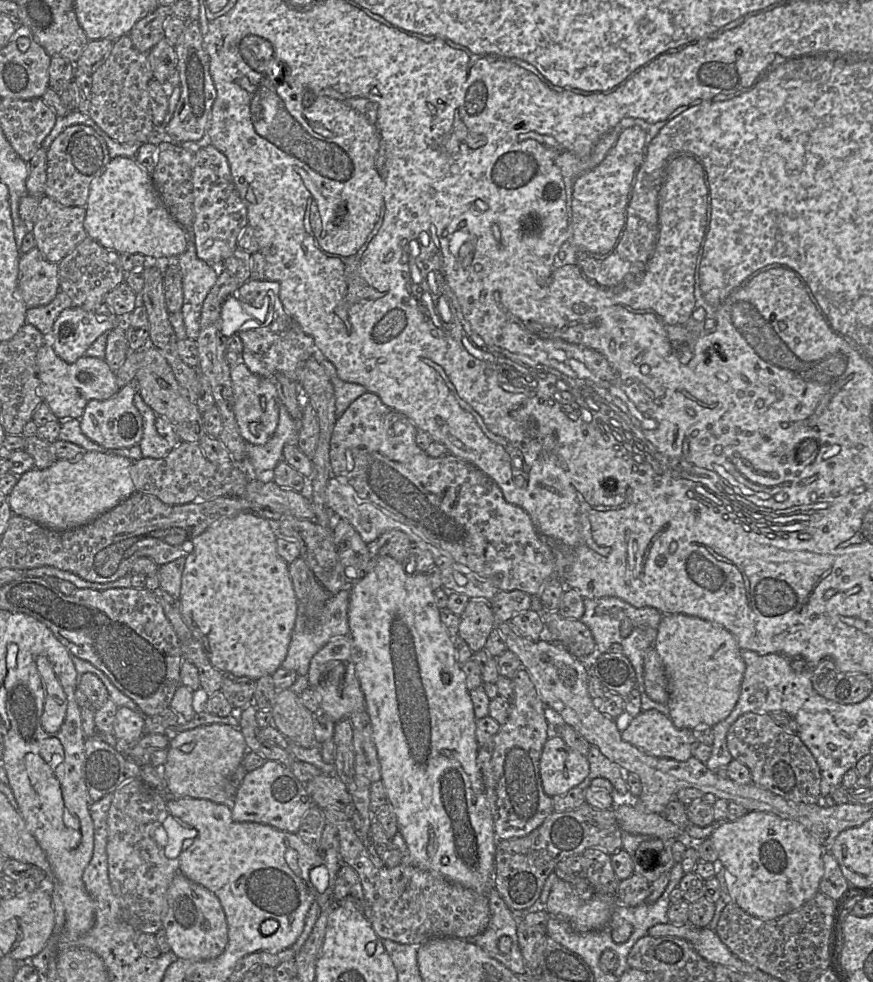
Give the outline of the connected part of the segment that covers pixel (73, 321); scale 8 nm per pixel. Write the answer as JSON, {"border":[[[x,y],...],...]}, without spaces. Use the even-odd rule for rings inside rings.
{"border":[[[75,306],[64,309],[51,331],[54,352],[68,364],[76,362],[100,335],[113,329],[116,317],[99,321],[94,312]]]}

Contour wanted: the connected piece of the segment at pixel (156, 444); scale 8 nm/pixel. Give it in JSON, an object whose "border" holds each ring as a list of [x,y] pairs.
{"border":[[[139,390],[135,393],[133,402],[139,410],[143,421],[143,436],[138,444],[142,456],[156,459],[167,456],[172,448],[167,441],[160,436],[155,427],[157,414],[144,402]]]}

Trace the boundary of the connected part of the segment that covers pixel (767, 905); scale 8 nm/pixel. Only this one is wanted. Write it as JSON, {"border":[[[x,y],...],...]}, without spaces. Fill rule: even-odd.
{"border":[[[747,811],[739,819],[719,825],[709,839],[717,853],[717,860],[723,867],[732,902],[751,916],[762,920],[778,918],[800,908],[819,891],[824,873],[824,846],[798,822],[763,811]]]}

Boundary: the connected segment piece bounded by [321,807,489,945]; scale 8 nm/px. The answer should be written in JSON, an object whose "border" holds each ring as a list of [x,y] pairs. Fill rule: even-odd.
{"border":[[[336,807],[321,809],[326,822],[337,828],[340,858],[358,875],[364,893],[362,912],[381,940],[421,945],[437,937],[471,939],[486,929],[489,922],[488,893],[478,893],[415,865],[375,867],[367,857],[351,818]]]}

